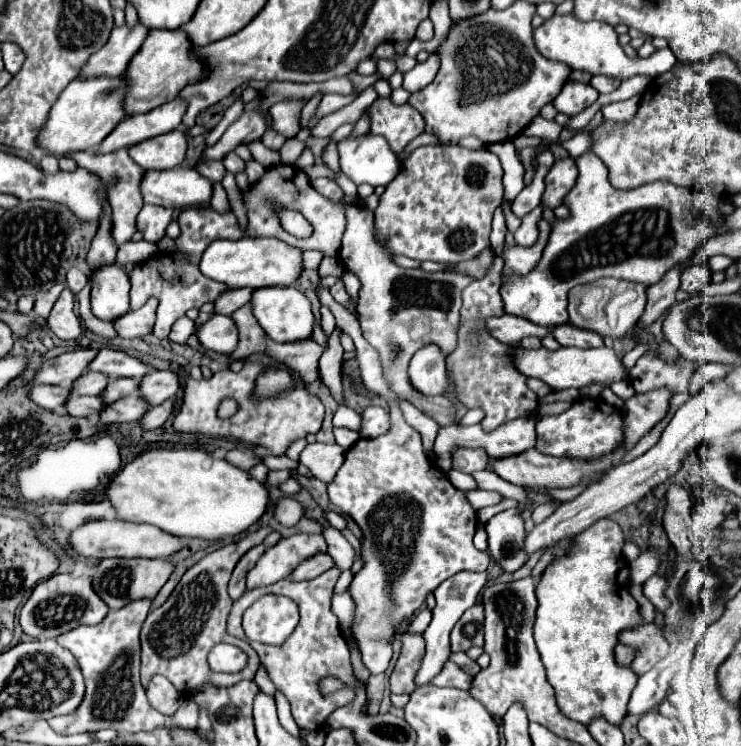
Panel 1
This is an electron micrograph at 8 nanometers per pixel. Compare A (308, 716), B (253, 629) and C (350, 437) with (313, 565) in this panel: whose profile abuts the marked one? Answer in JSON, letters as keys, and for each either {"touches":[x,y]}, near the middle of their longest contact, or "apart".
{"A":{"touches":[310,578]},"B":"apart","C":"apart"}

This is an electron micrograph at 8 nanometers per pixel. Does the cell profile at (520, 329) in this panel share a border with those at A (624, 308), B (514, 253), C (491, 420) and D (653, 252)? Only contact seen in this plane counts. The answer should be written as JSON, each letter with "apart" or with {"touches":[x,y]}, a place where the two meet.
{"A":"apart","B":"apart","C":{"touches":[492,334]},"D":{"touches":[528,320]}}

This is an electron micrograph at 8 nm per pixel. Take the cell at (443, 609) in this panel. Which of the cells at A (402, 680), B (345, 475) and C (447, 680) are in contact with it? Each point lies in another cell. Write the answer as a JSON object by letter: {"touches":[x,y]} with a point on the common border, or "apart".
{"A":{"touches":[422,660]},"B":{"touches":[457,572]},"C":{"touches":[439,671]}}

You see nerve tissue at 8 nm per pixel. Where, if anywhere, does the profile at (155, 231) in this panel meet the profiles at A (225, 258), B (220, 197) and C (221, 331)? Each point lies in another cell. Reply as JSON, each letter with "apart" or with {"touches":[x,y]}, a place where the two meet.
{"A":"apart","B":"apart","C":"apart"}

